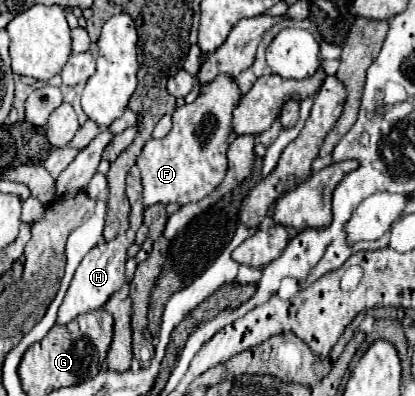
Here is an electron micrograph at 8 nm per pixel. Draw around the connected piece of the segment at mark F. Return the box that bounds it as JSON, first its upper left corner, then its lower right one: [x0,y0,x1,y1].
[136,74,240,206]

